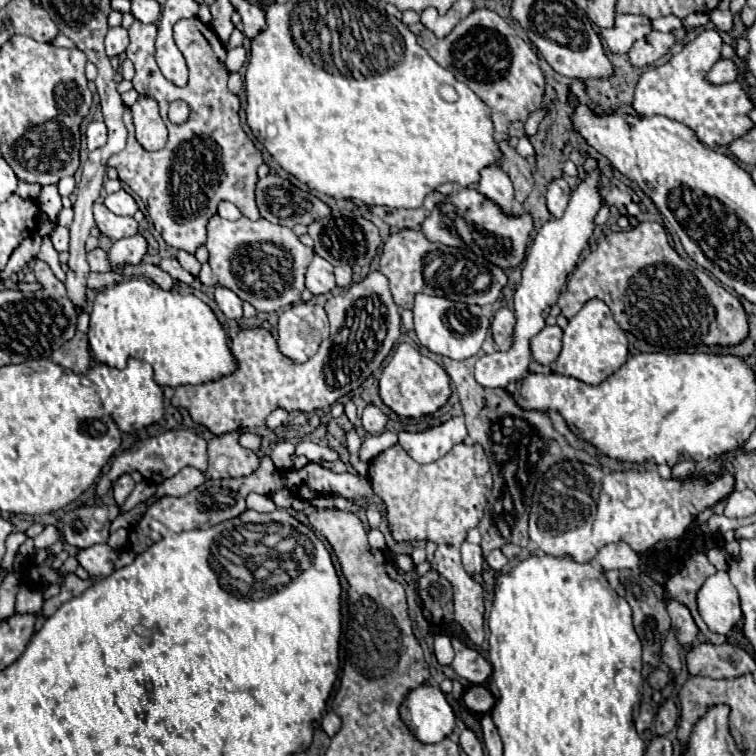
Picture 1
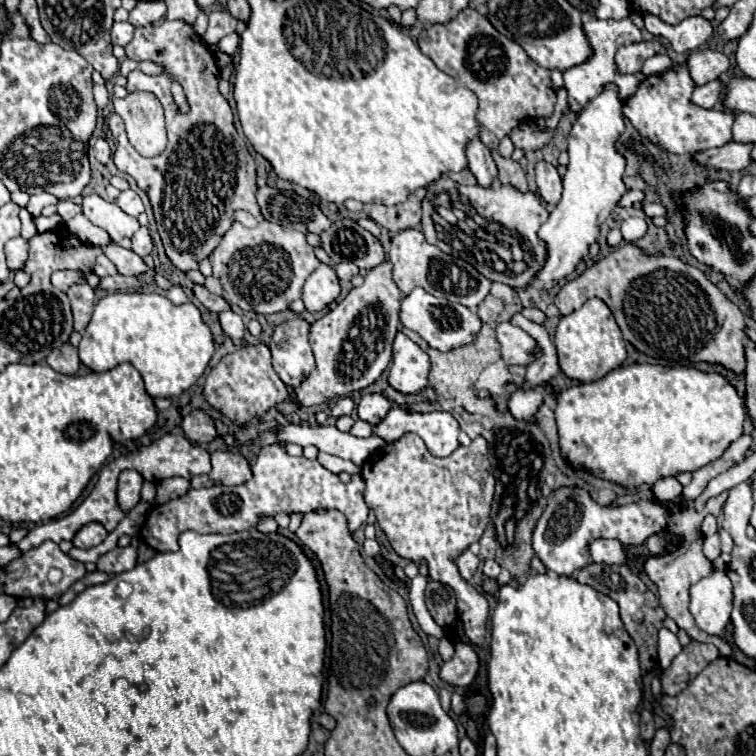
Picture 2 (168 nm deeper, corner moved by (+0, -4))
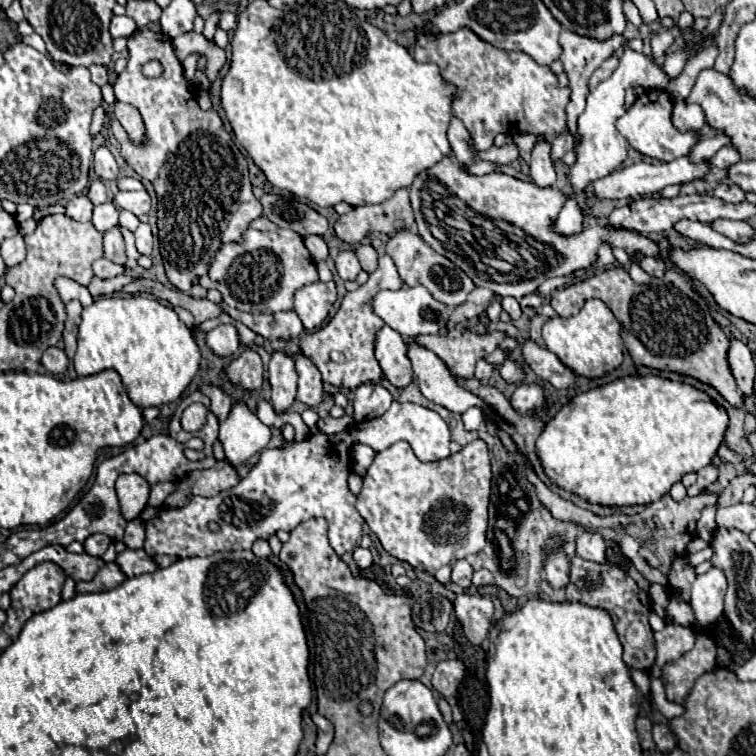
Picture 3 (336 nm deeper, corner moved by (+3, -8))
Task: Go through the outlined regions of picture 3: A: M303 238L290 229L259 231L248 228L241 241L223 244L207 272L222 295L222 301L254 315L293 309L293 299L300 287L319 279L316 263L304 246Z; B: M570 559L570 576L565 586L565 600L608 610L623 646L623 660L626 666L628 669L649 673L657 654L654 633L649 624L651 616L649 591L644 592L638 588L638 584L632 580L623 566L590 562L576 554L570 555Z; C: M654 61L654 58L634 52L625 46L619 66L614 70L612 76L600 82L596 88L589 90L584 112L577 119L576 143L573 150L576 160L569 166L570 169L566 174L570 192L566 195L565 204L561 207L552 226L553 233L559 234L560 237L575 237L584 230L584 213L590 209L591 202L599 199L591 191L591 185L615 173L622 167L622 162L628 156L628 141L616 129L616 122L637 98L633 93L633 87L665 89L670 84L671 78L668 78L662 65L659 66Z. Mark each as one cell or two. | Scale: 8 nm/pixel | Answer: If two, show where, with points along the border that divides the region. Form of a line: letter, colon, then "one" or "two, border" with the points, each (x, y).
A: one
B: one
C: one

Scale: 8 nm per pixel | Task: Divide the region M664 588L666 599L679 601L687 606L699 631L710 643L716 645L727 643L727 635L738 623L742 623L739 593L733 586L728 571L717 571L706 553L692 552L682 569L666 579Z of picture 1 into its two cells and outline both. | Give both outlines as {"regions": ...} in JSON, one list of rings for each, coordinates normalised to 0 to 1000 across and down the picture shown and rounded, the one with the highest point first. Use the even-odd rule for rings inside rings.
{"regions":[[[[915,730],[905,743],[902,753],[881,766],[878,786],[881,792],[901,796],[913,807],[917,821],[925,835],[934,841],[939,851],[954,853],[962,851],[962,844],[938,833],[927,813],[925,813],[922,786],[935,765],[947,759],[948,751],[940,746],[934,731]]],[[[948,755],[933,767],[922,786],[925,813],[938,833],[962,843],[983,811],[975,779],[966,767],[963,755]]]]}

